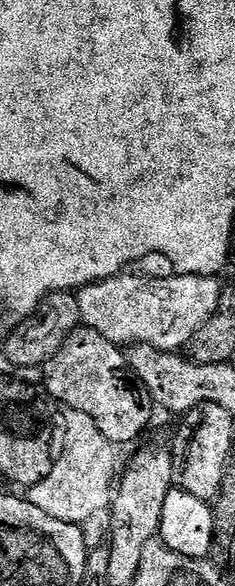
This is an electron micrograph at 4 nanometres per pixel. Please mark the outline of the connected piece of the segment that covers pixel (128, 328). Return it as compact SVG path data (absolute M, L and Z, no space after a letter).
M125 271L116 274L114 277L108 277L104 281L96 281L92 285L86 285L79 290L78 296L80 298L80 318L83 324L89 329L98 331L102 335L106 335L106 339L110 339L115 345L121 347L131 347L133 345L150 345L159 349L171 350L175 341L187 342L189 339L198 335L198 331L202 331L204 322L206 320L206 312L204 313L204 285L206 285L205 278L193 277L191 275L171 275L172 277L139 277L138 274L132 273L136 271Z

